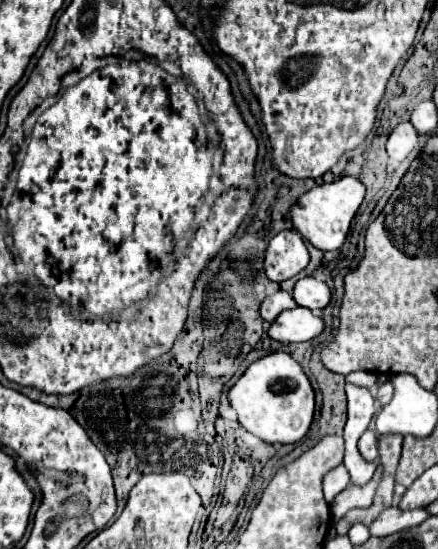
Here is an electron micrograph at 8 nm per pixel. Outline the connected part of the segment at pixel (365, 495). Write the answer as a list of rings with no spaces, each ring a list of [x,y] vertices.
[[[381,465],[377,467],[377,473],[375,477],[371,479],[369,485],[365,487],[355,487],[355,485],[349,485],[347,489],[343,489],[335,501],[331,503],[331,515],[333,515],[333,521],[339,521],[347,511],[351,509],[367,509],[373,501],[373,495],[375,495],[375,487],[379,485],[379,479],[381,479]]]

